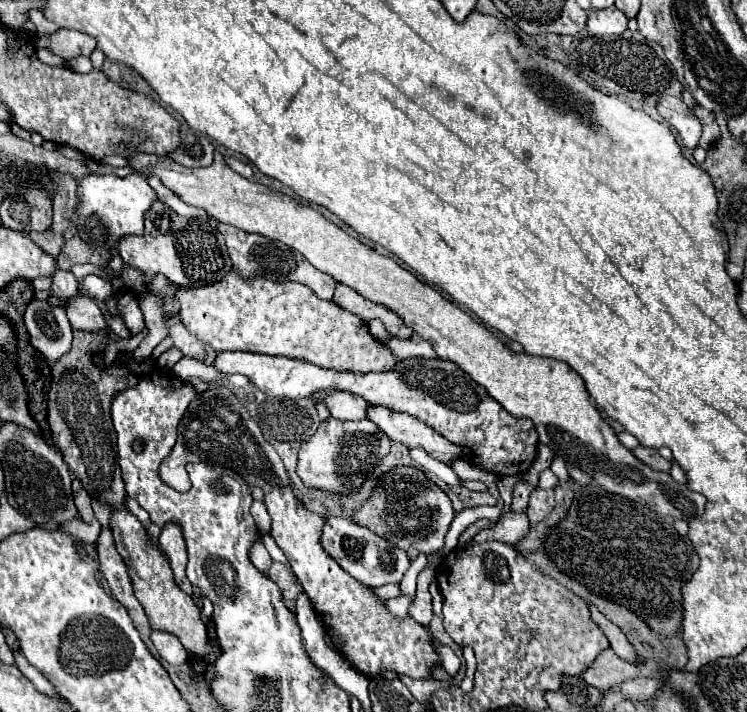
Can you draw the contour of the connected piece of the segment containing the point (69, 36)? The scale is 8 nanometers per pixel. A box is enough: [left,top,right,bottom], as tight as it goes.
[37,30,97,60]

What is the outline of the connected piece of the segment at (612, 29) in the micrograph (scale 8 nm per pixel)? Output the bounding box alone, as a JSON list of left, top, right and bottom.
[585,6,627,36]

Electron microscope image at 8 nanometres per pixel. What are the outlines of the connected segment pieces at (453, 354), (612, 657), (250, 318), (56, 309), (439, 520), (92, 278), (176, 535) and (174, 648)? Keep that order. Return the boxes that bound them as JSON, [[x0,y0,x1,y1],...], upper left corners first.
[[129,154,707,522],[583,648,663,692],[175,270,395,372],[25,298,71,364],[353,466,455,560],[80,274,113,300],[157,526,193,594],[151,630,189,666]]

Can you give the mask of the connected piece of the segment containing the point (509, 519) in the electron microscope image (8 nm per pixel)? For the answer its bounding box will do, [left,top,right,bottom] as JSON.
[473,512,529,544]

